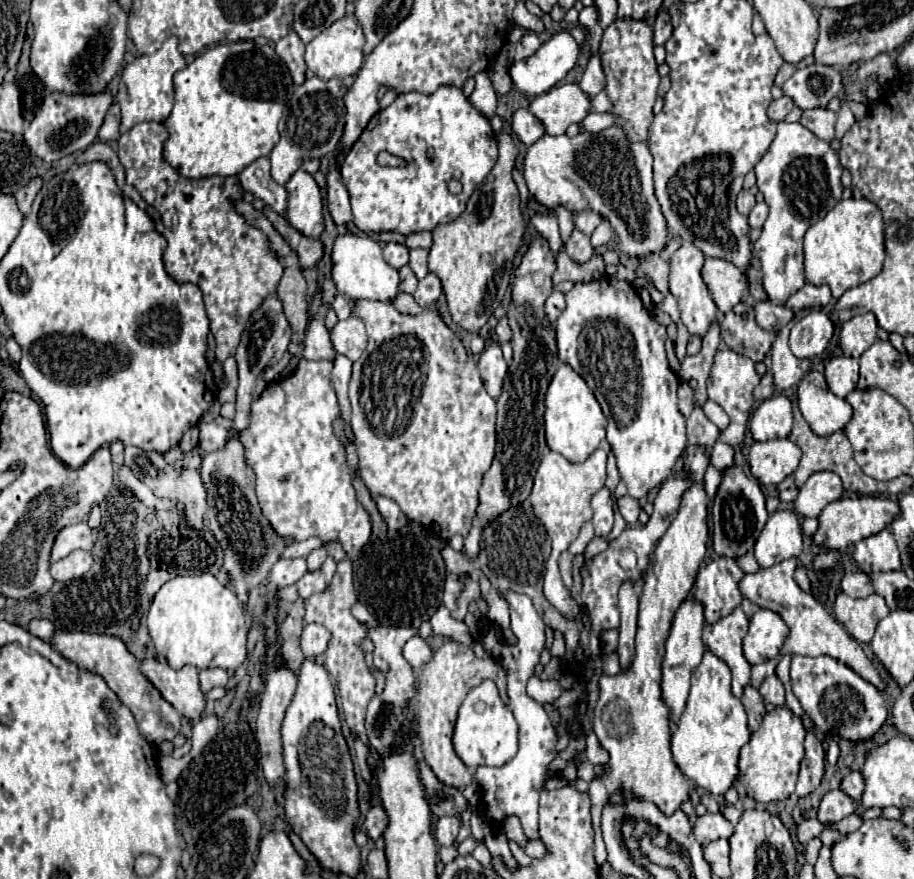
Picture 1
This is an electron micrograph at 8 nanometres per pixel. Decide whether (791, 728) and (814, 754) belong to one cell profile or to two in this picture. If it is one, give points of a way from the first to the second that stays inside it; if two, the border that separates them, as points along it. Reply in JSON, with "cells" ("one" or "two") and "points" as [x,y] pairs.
{"cells":"two","points":[[797,793],[796,783],[798,782],[798,773],[800,770],[800,765],[802,759],[804,758],[804,739],[807,735],[807,732]]}

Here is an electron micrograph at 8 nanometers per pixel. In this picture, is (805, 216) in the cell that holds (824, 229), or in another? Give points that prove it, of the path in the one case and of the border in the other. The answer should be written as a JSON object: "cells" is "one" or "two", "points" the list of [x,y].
{"cells":"two","points":[[806,282],[805,234],[816,221],[825,217],[828,211],[833,209],[842,200]]}

